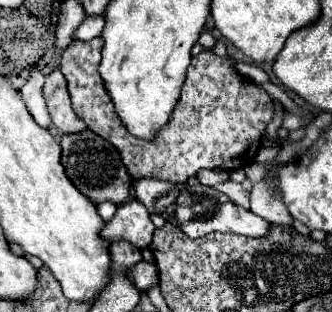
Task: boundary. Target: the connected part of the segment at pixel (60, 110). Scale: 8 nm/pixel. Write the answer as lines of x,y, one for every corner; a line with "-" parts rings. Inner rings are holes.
54,69
52,73
46,75
44,99
46,99
46,107
48,107
52,123
62,133
80,133
86,129
84,121
78,119
70,107
70,95
66,89
66,79
60,73
60,69

